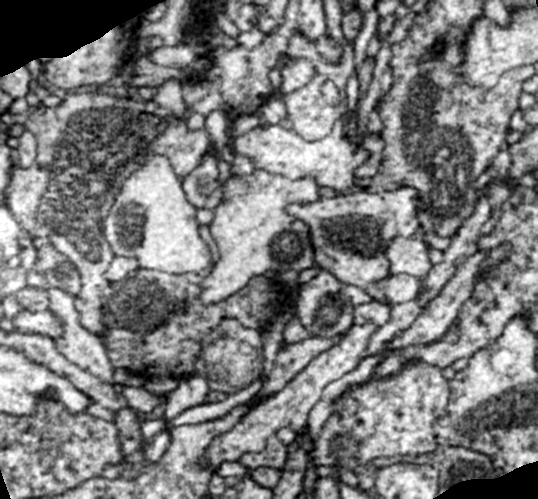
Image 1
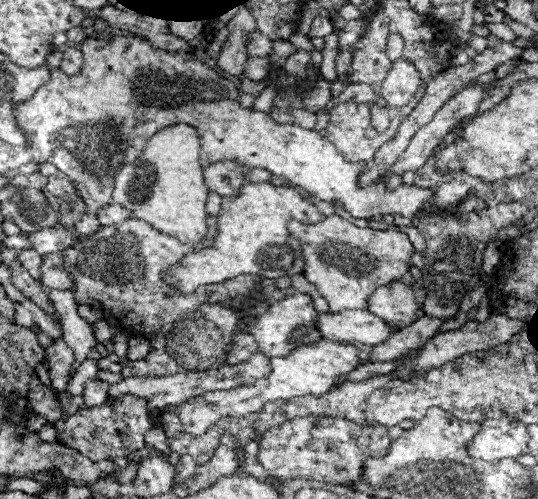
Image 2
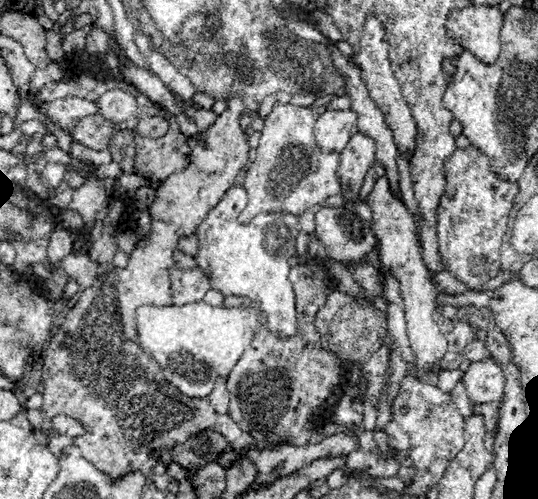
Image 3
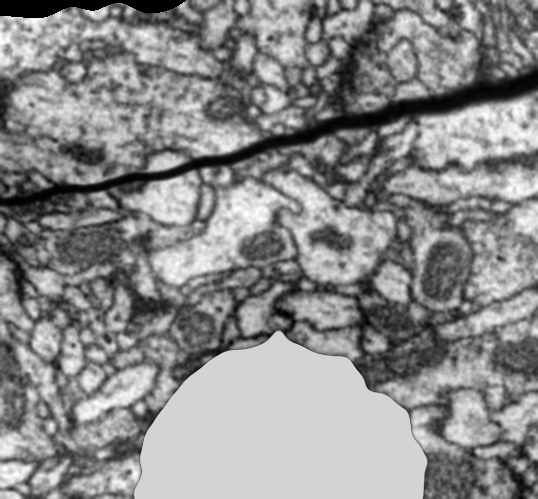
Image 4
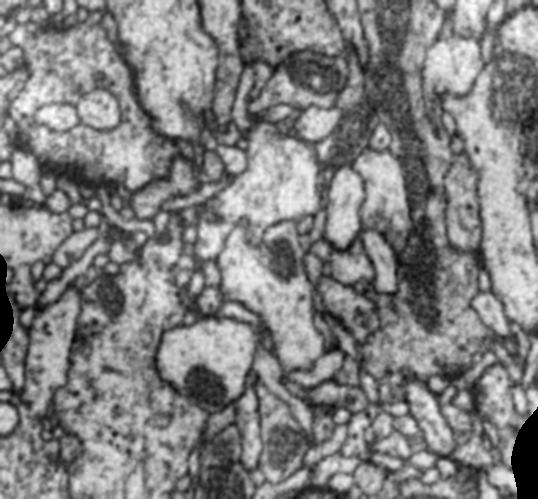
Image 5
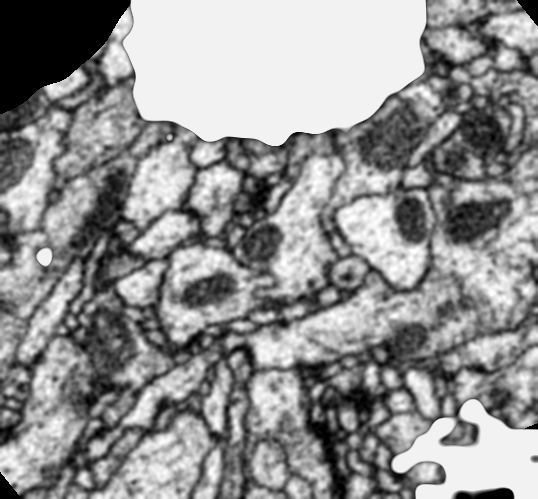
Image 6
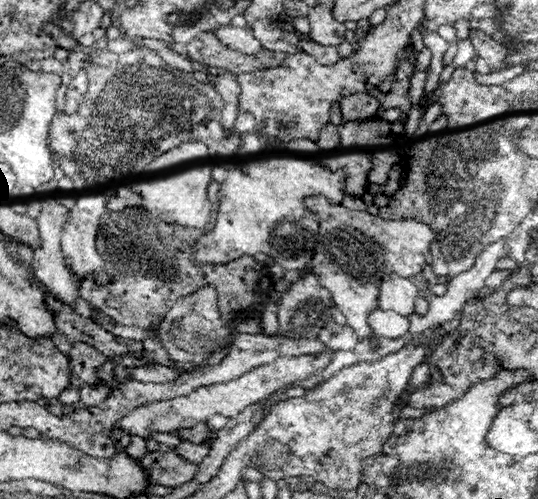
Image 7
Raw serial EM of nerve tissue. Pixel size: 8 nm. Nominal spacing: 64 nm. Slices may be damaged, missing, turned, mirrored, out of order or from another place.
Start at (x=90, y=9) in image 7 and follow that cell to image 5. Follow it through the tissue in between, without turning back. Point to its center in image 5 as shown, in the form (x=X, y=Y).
(x=4, y=416)

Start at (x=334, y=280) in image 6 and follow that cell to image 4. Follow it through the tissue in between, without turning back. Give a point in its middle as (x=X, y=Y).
(x=215, y=173)

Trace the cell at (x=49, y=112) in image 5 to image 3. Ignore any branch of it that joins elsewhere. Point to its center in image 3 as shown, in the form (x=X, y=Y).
(x=65, y=111)

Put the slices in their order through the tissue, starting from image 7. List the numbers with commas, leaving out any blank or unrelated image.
7, 1, 3, 2, 6, 4, 5

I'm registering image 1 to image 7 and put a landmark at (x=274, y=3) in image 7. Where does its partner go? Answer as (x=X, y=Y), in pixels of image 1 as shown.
(x=188, y=8)

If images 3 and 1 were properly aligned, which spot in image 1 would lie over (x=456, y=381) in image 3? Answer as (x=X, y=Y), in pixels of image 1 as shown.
(x=230, y=475)

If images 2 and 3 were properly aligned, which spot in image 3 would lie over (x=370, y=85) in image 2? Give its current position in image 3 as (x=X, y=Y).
(x=115, y=132)

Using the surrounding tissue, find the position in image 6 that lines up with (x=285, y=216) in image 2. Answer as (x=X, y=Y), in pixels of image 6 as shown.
(x=277, y=286)

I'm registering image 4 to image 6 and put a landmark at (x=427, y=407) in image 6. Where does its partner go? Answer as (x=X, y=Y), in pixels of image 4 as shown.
(x=248, y=45)

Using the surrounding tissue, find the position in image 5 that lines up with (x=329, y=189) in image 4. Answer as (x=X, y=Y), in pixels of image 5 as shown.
(x=226, y=185)

